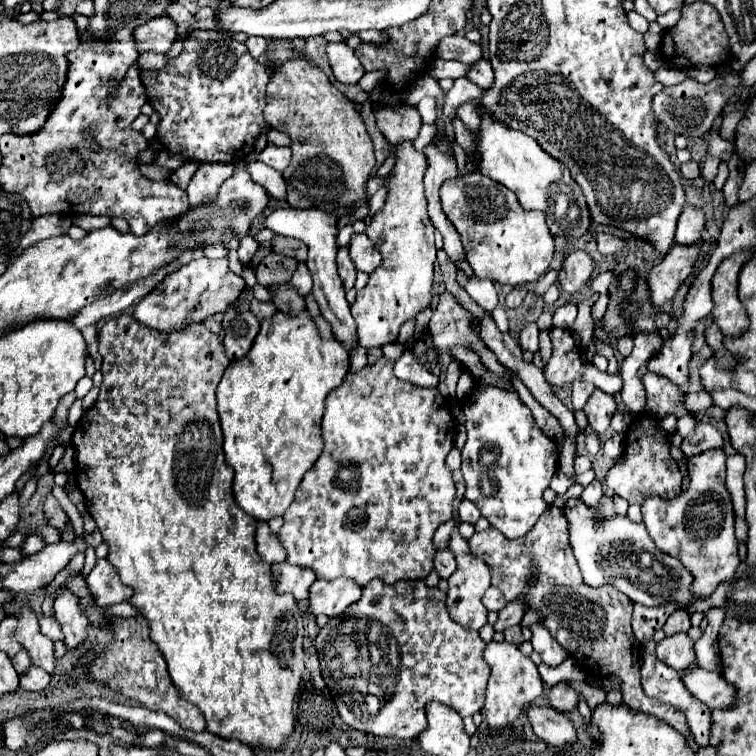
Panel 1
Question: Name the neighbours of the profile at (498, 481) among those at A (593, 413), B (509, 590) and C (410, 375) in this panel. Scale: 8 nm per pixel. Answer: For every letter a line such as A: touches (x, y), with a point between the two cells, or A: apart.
A: apart
B: touches (525, 533)
C: apart

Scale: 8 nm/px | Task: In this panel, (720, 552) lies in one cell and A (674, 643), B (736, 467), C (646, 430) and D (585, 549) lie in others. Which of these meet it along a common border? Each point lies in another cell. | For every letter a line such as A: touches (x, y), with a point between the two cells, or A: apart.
A: apart
B: touches (731, 501)
C: touches (662, 497)
D: touches (671, 556)

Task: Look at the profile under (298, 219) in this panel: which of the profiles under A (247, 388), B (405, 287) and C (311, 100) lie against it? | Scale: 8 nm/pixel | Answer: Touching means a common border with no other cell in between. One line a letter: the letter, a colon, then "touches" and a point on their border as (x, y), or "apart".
A: touches (334, 334)
B: touches (355, 324)
C: touches (315, 207)

